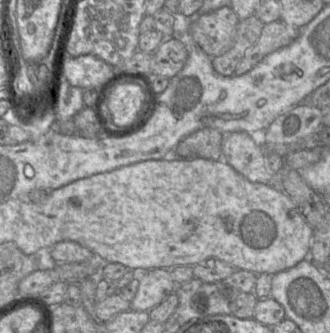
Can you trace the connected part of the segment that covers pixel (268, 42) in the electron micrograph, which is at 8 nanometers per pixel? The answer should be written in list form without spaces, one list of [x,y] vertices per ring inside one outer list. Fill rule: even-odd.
[[[281,20],[264,24],[259,39],[245,52],[234,71],[234,75],[240,76],[249,72],[268,54],[294,42],[299,33],[299,28],[288,25]]]

